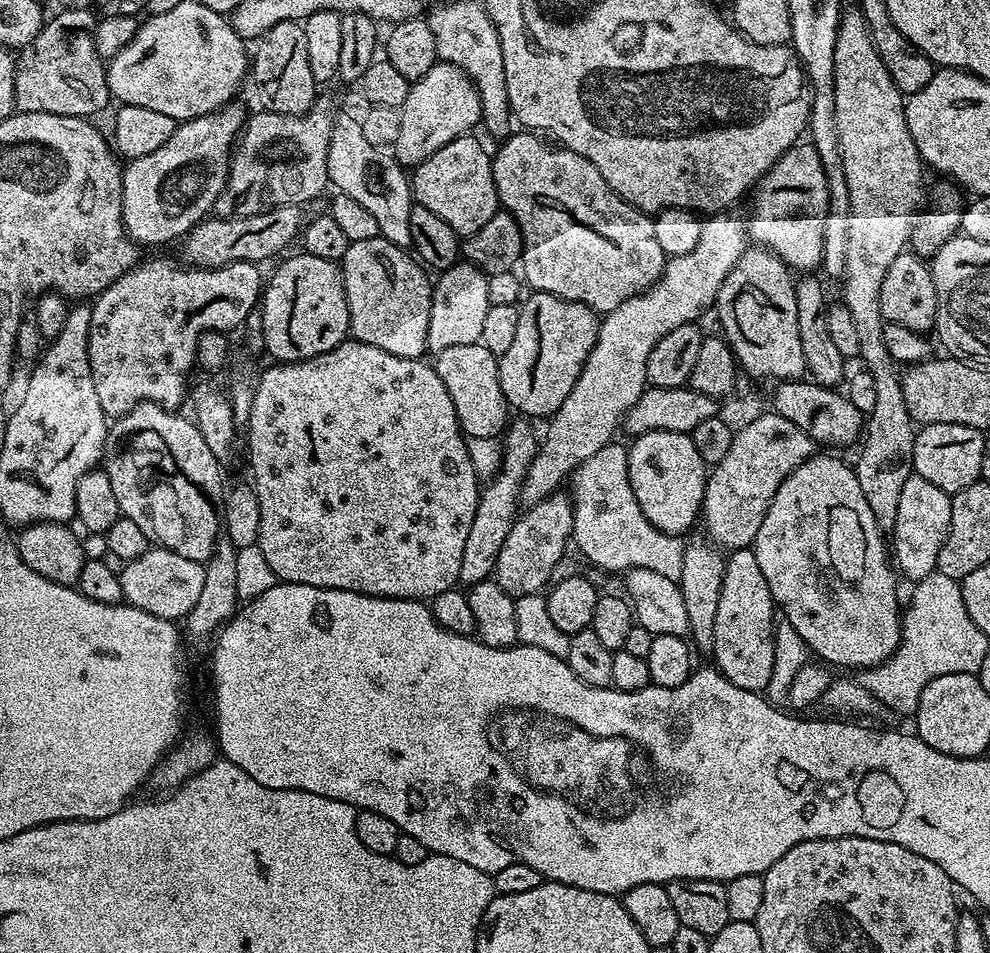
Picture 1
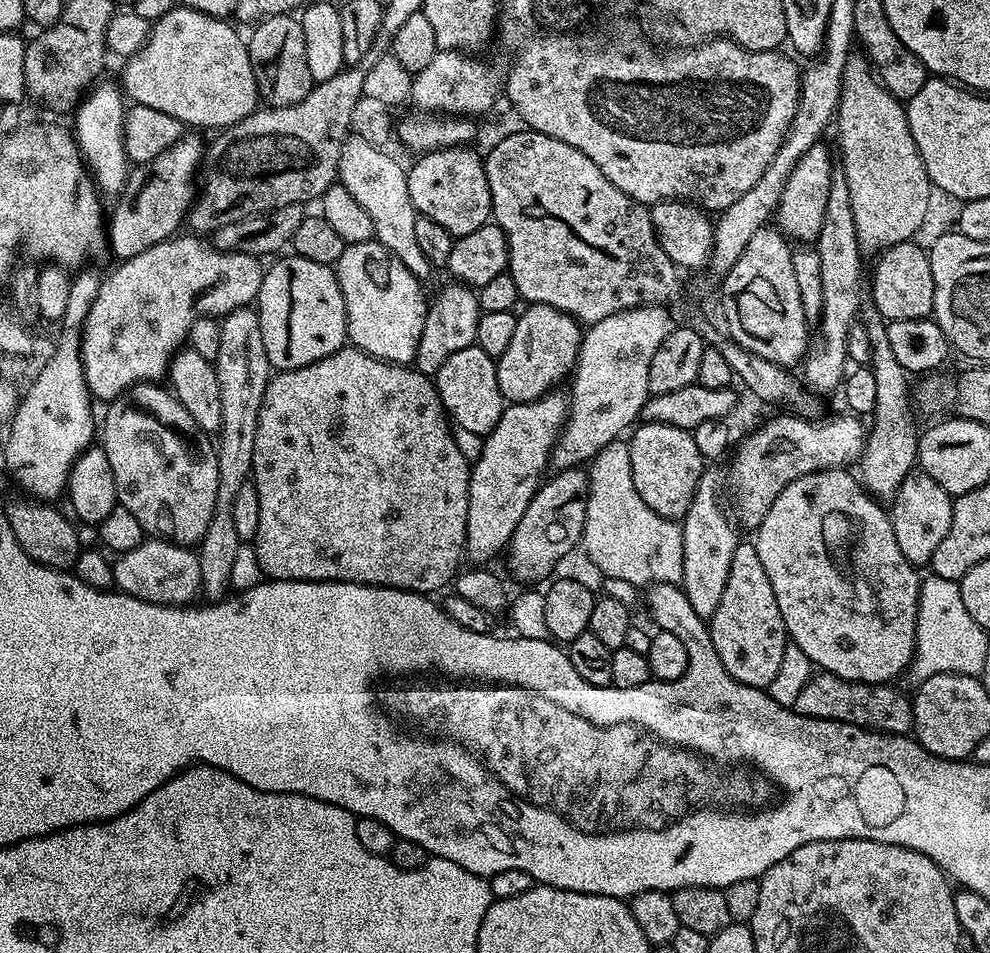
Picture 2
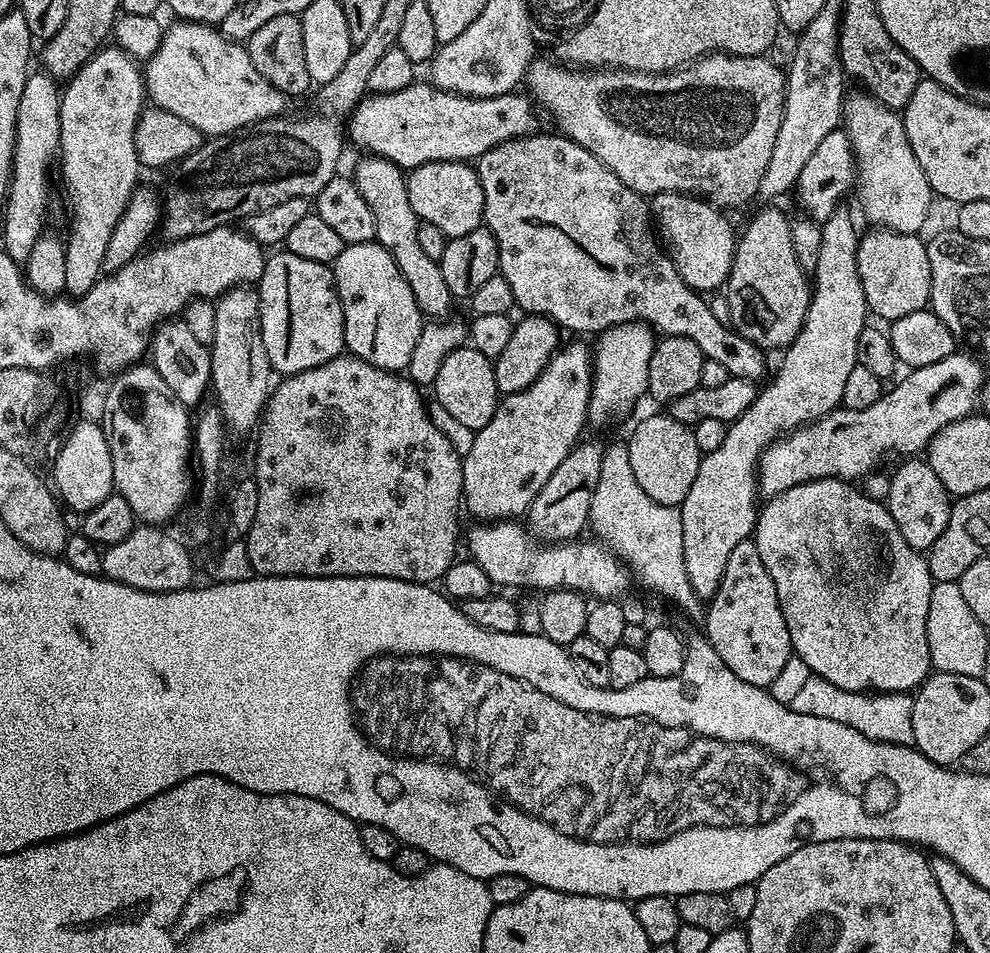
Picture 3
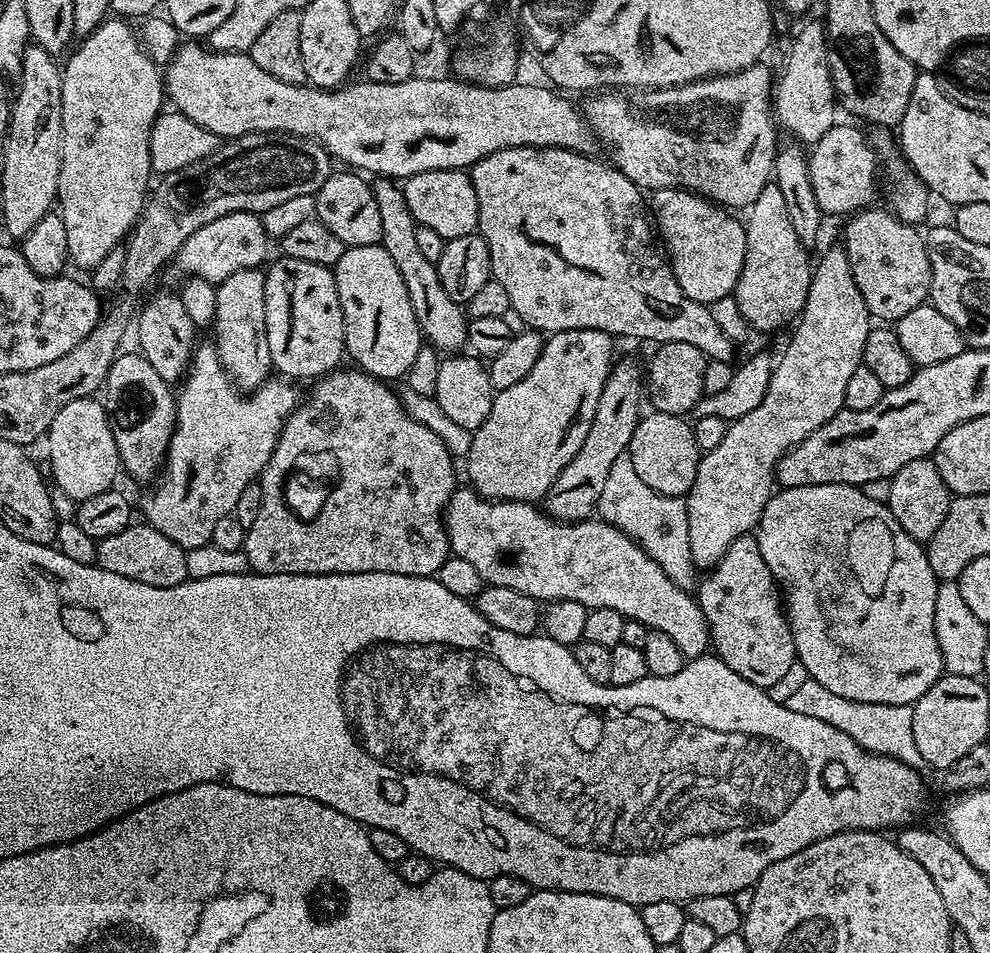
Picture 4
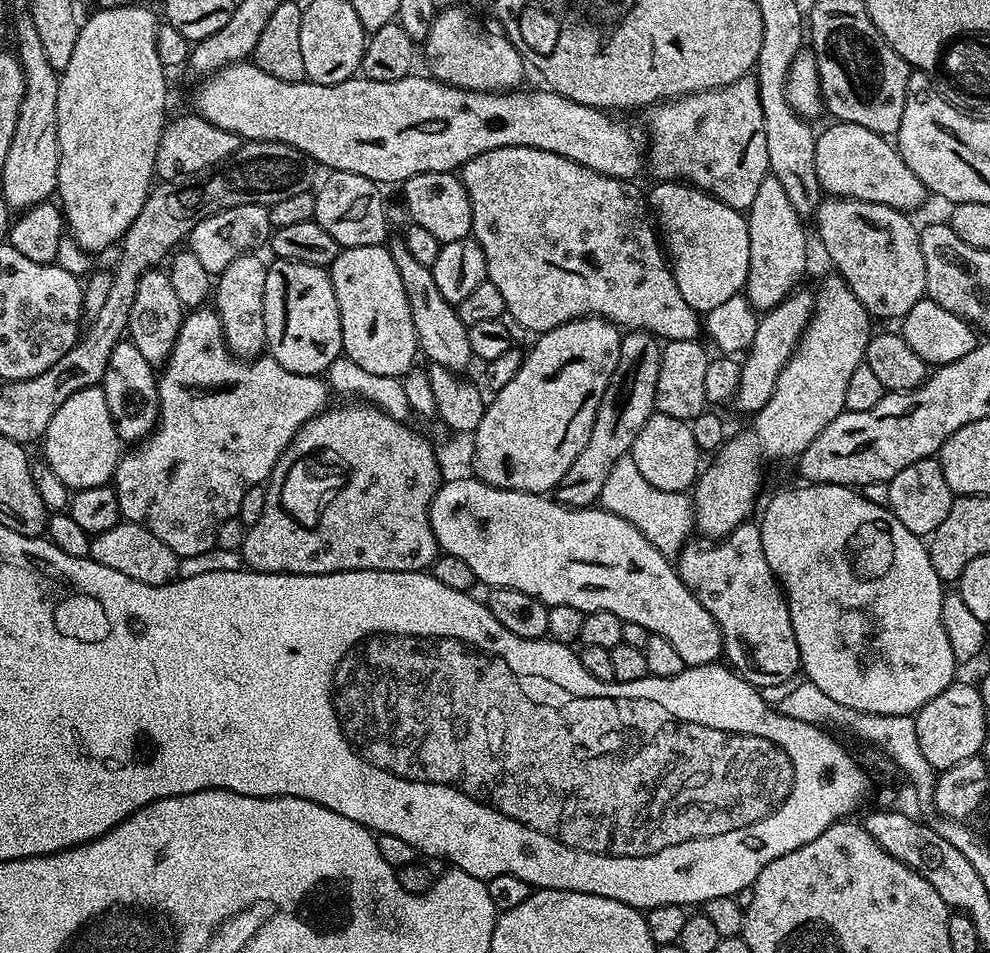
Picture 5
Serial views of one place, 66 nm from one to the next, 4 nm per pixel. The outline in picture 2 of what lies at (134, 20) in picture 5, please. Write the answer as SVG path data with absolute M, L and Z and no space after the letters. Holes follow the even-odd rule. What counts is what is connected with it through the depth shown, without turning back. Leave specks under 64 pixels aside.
M119 83L99 84L83 97L74 109L74 135L76 145L80 148L80 154L88 165L88 171L95 180L97 189L105 197L116 198L124 191L124 183L128 181L130 171L130 161L124 149L126 96ZM91 268L80 270L71 277L72 285L70 286L70 294L66 298L66 314L64 319L59 321L58 328L60 328L60 337L56 340L56 345L52 348L52 353L48 356L48 361L40 368L40 373L32 380L32 385L28 388L28 393L25 391L21 400L16 408L15 415L12 416L8 428L8 441L4 444L4 464L8 467L8 472L12 475L12 480L21 488L21 493L27 494L29 497L35 498L41 502L55 501L55 496L63 497L65 495L68 486L68 475L72 469L72 464L82 455L86 449L93 443L92 435L94 437L98 432L98 420L92 417L92 404L94 405L94 397L91 392L88 391L88 383L86 382L86 374L84 373L84 367L82 366L82 354L80 353L80 337L84 331L84 320L90 314L90 306L94 302L94 298L98 298L98 290L100 289L100 281L102 279L101 273L96 273Z

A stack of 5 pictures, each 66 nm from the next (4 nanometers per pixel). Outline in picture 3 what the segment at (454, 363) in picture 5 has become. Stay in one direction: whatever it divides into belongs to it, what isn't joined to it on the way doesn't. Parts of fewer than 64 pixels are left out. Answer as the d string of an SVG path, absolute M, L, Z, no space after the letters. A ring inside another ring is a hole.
M371 154L363 157L356 164L354 179L358 190L362 190L362 198L374 210L376 223L375 243L381 244L388 251L390 258L402 270L402 278L406 278L406 286L414 293L414 302L418 302L418 310L424 318L444 318L454 304L450 294L450 286L442 278L439 260L430 258L418 243L418 226L422 222L414 214L414 206L410 206L410 194L405 173L394 162L383 160L380 156Z

